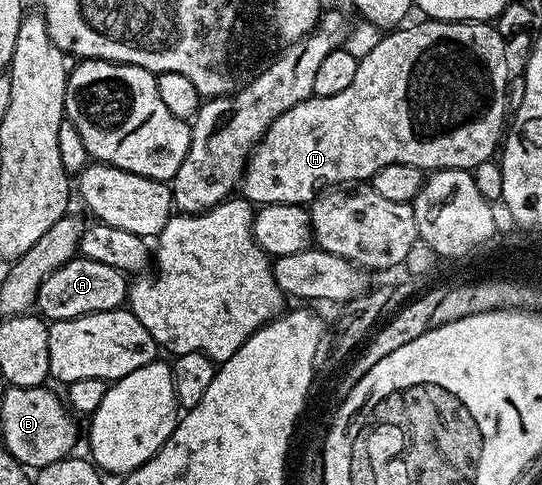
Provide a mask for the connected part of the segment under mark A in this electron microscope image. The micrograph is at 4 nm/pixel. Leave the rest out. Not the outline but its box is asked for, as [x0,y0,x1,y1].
[36,258,128,321]

